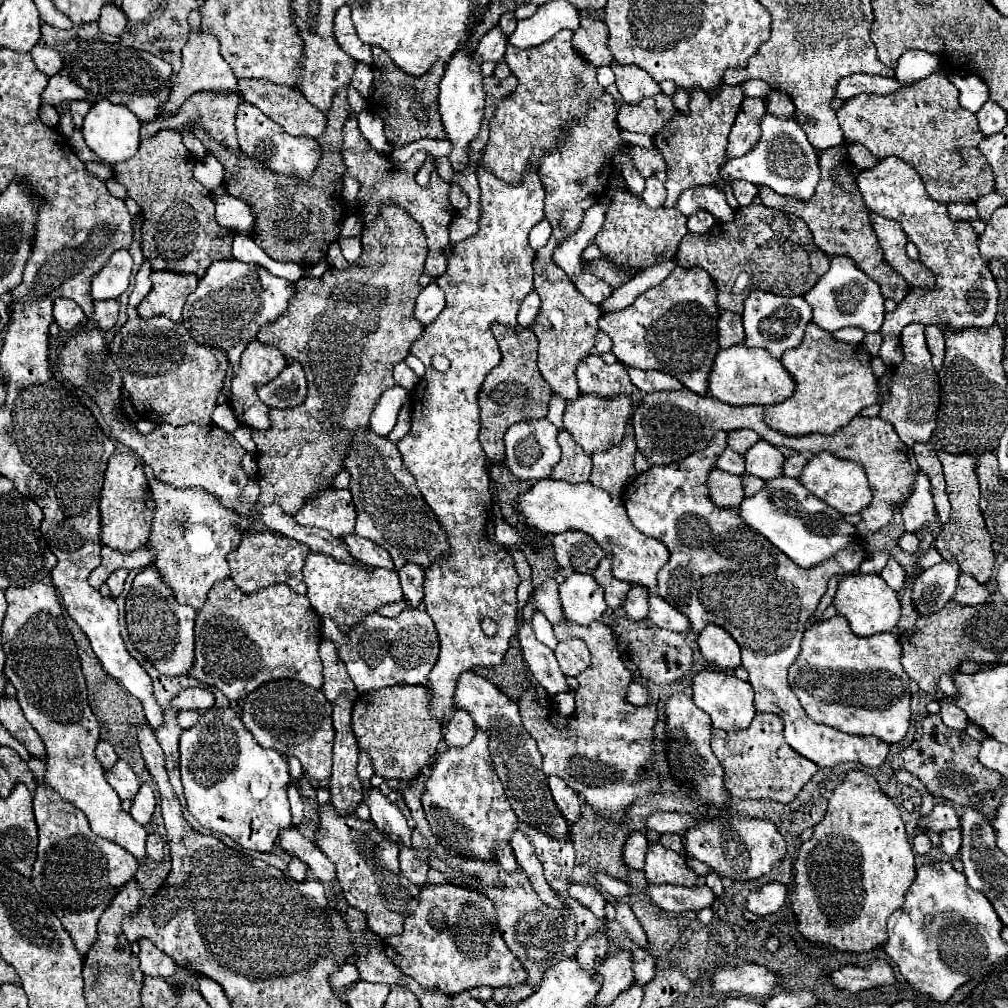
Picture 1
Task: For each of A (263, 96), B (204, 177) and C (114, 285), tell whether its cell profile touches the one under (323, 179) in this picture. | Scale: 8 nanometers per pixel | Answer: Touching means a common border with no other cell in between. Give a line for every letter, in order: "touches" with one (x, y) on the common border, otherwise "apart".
A: touches (325, 127)
B: touches (220, 163)
C: apart

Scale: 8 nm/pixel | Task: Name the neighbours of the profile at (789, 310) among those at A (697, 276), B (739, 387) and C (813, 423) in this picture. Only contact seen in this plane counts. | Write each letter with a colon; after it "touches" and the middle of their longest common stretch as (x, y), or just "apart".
A: apart
B: touches (762, 349)
C: touches (799, 343)

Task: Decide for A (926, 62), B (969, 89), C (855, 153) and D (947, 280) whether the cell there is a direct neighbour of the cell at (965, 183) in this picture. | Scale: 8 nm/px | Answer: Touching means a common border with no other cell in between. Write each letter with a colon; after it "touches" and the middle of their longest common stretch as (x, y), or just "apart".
A: touches (922, 78)
B: touches (958, 95)
C: touches (865, 148)
D: touches (917, 174)

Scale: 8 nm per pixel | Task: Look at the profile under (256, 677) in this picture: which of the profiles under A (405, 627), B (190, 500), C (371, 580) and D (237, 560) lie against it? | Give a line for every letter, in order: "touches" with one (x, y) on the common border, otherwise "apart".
A: touches (321, 627)
B: touches (209, 591)
C: touches (312, 606)
D: touches (266, 586)

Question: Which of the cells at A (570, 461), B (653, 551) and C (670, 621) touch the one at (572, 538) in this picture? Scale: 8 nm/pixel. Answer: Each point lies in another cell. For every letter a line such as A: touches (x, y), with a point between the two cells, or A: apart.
A: apart
B: touches (583, 532)
C: apart

